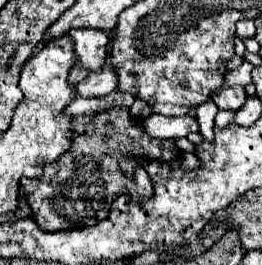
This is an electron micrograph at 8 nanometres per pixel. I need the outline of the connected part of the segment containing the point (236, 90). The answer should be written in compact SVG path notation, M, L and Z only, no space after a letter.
M242 86L224 88L214 96L214 104L218 110L238 110L246 102L246 92Z

